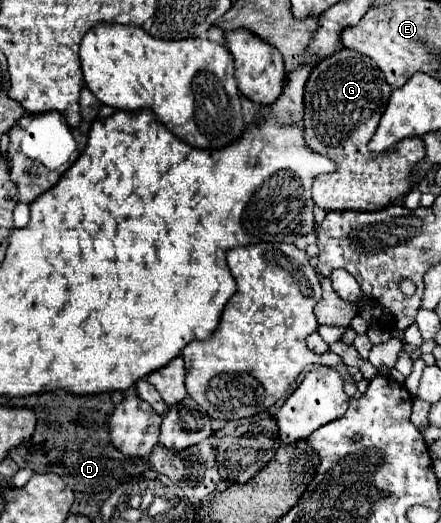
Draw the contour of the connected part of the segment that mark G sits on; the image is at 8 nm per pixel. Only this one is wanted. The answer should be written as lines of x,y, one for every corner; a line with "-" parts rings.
339,49
325,61
313,67
309,81
305,83
305,137
311,149
325,153
337,163
335,173
327,173
313,183
313,201
317,207
327,211
379,211
393,199
409,193
409,171
417,161
425,157
425,145
419,137
399,141
389,153
371,153
367,143
377,129
381,111
391,95
391,85
385,81
381,71
367,65
361,53
353,49

